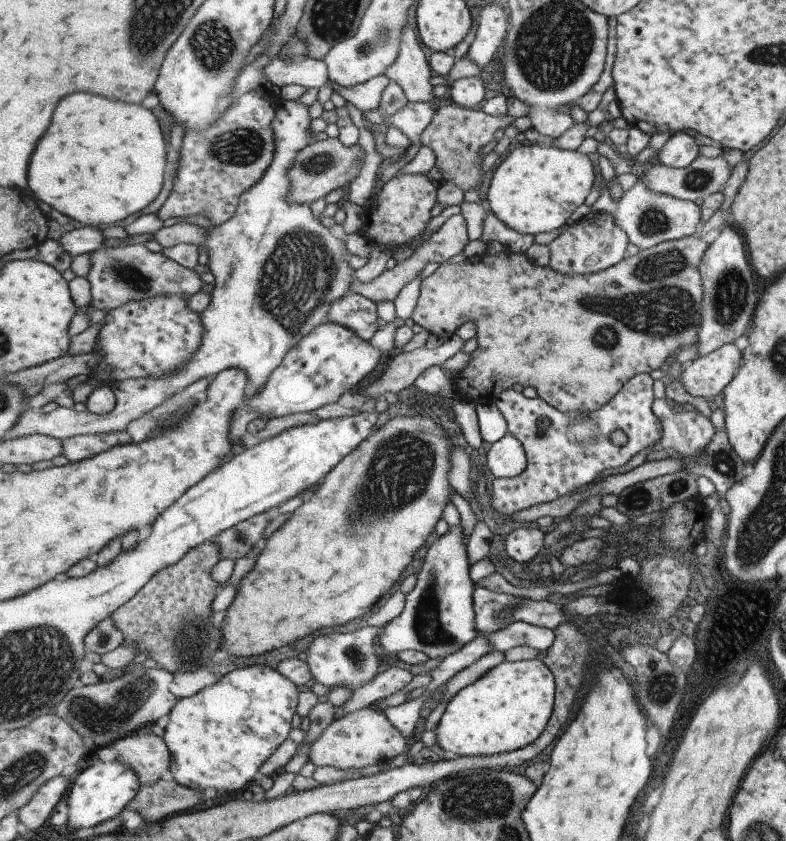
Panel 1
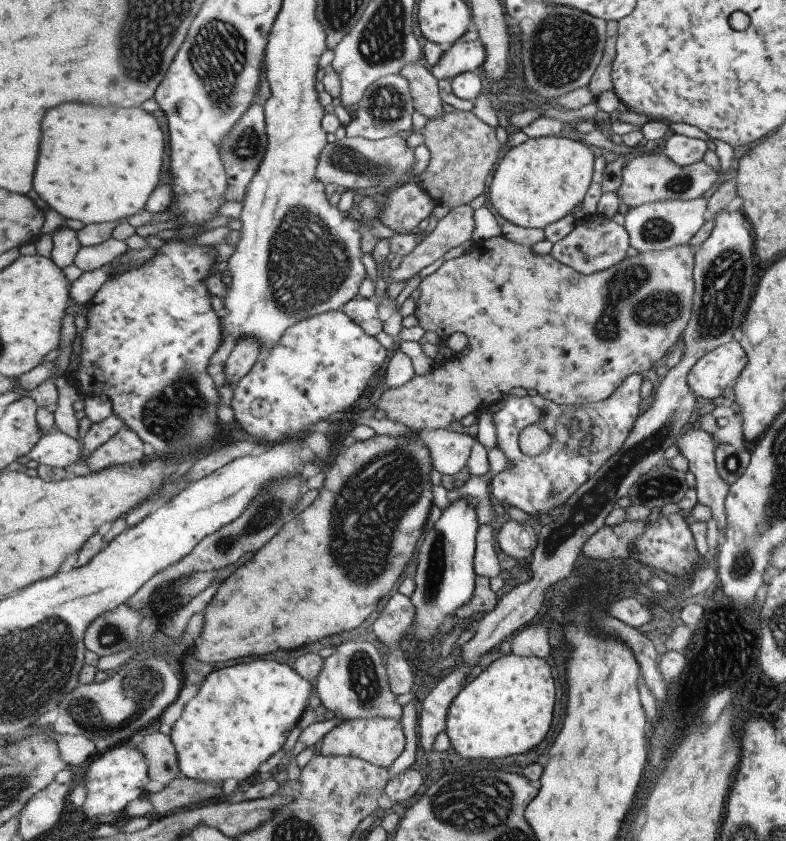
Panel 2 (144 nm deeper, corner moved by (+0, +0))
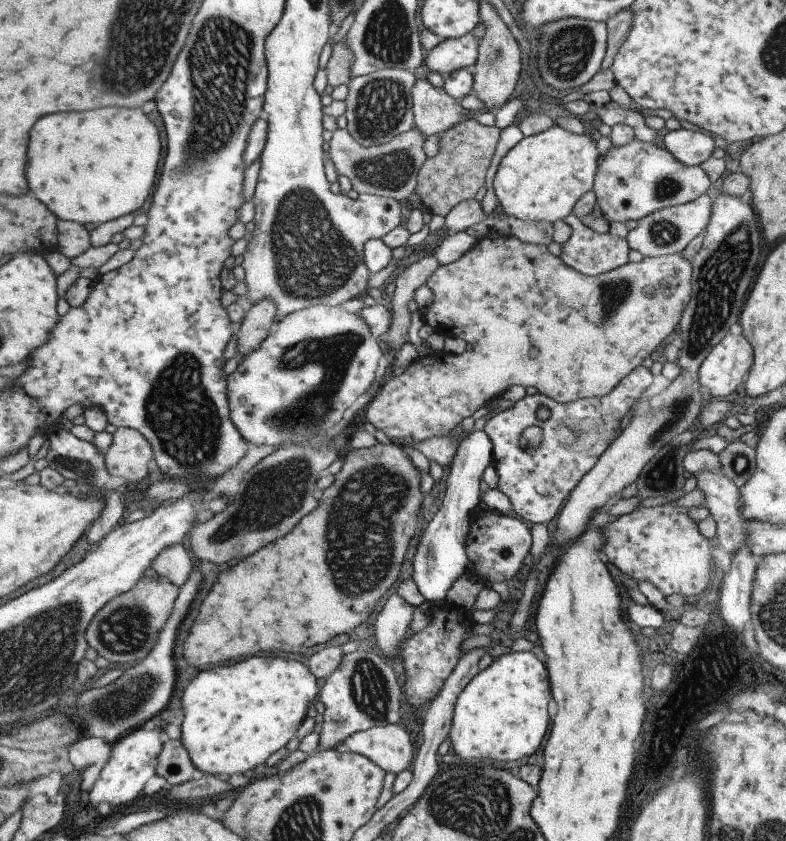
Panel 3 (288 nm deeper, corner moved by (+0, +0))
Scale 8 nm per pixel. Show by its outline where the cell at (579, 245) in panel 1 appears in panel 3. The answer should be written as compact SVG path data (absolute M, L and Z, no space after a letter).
M567 214L561 222L569 224L571 226L571 238L563 244L563 252L561 252L561 260L575 268L577 272L585 274L585 276L601 276L601 274L607 274L611 270L617 270L627 262L627 252L629 252L629 246L627 246L627 240L625 238L619 238L619 236L611 236L609 232L607 234L597 234L597 232L591 232L579 218L575 218L575 214Z

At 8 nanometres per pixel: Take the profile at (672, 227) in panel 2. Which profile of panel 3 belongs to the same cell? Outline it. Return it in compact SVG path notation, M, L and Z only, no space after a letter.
M701 194L695 202L689 202L685 206L675 208L663 208L657 210L645 218L641 218L631 232L627 232L627 246L629 250L637 250L643 258L661 258L661 256L673 256L681 254L681 250L701 232L705 232L709 224L709 216L713 212L713 202L707 194Z

